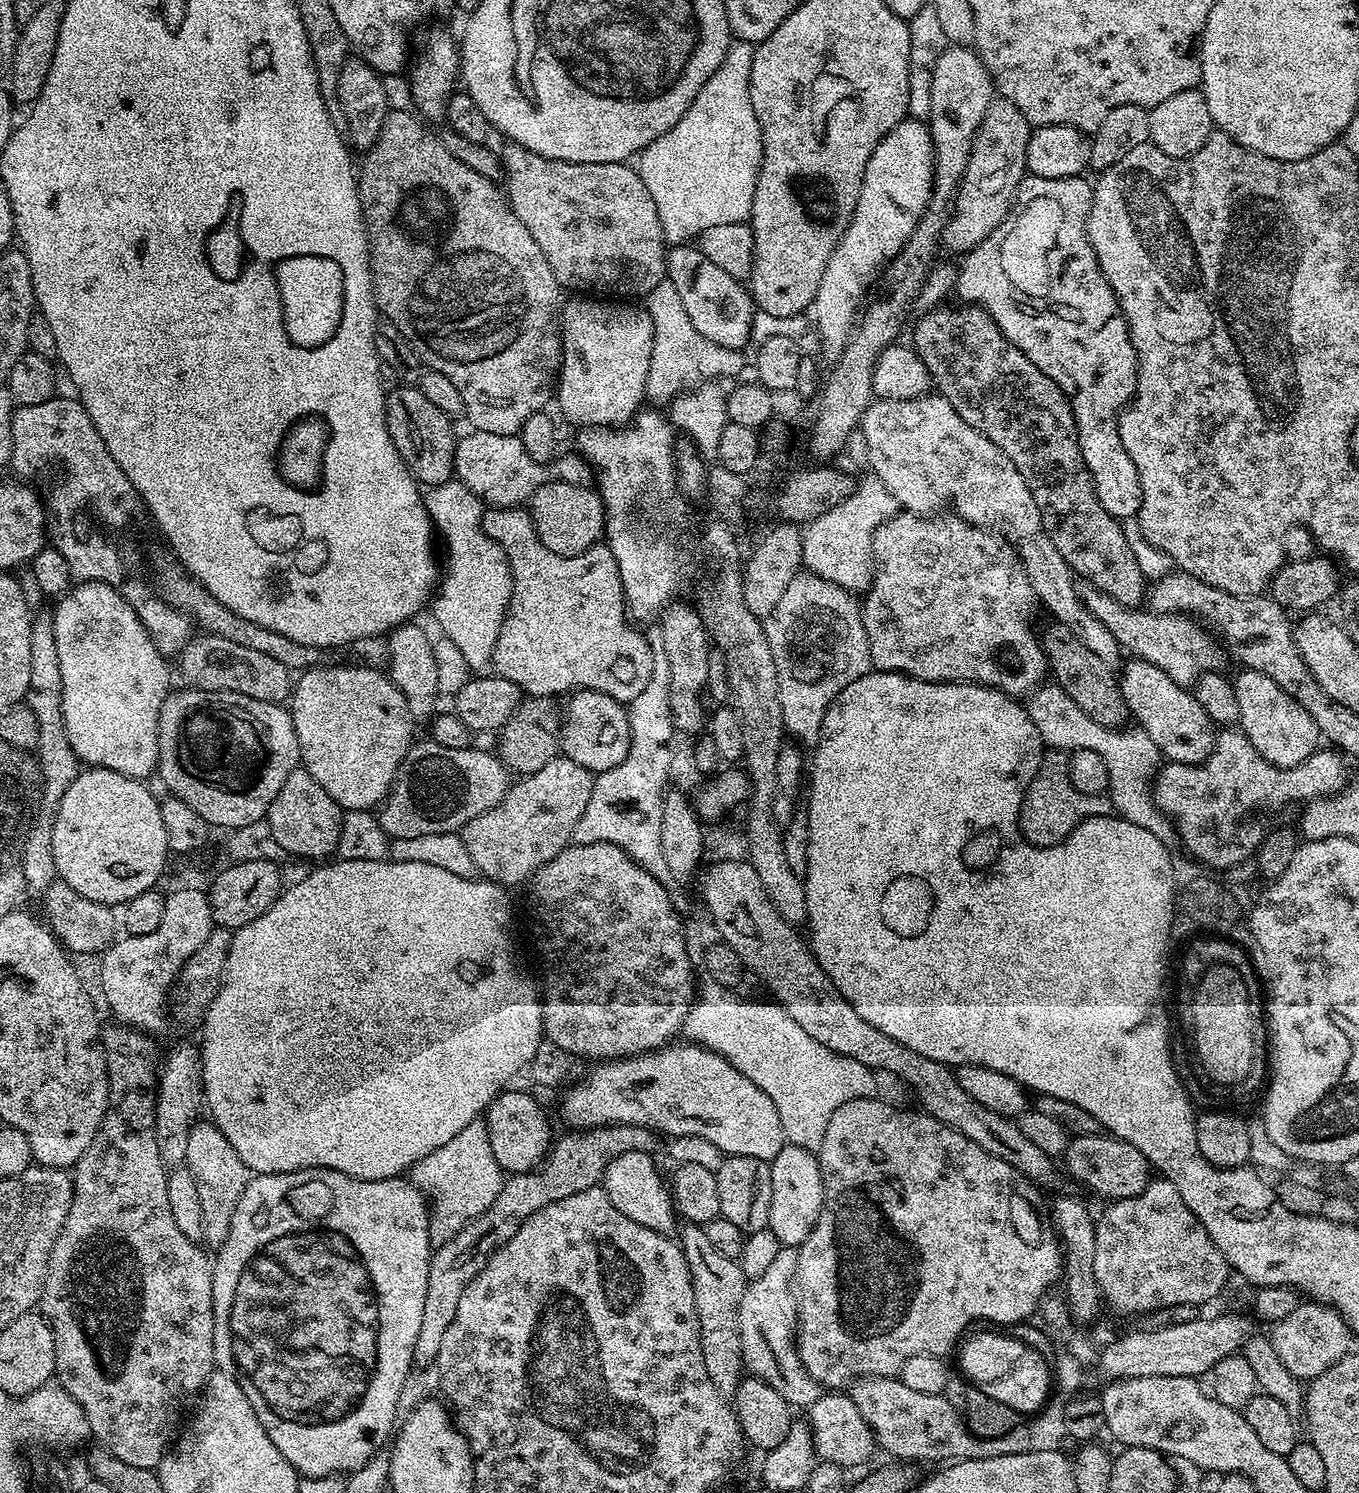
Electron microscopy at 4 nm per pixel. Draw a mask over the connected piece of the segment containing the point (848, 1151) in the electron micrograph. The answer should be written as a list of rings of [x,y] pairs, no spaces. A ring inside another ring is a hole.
[[[865,1098],[863,1100],[851,1100],[850,1102],[846,1102],[846,1106],[838,1106],[838,1110],[834,1110],[834,1114],[826,1126],[826,1135],[822,1138],[822,1146],[818,1153],[820,1173],[822,1174],[822,1182],[824,1183],[822,1210],[818,1214],[818,1222],[814,1226],[814,1230],[810,1230],[806,1242],[799,1245],[800,1253],[798,1254],[796,1289],[800,1291],[800,1323],[796,1330],[796,1353],[800,1356],[802,1366],[806,1366],[806,1370],[809,1374],[828,1390],[843,1389],[843,1384],[845,1384],[845,1386],[851,1385],[857,1378],[863,1378],[865,1376],[899,1377],[902,1366],[906,1366],[907,1360],[914,1358],[914,1354],[944,1356],[948,1354],[948,1351],[950,1351],[952,1347],[952,1351],[957,1347],[958,1341],[969,1331],[968,1323],[970,1323],[971,1320],[993,1320],[993,1322],[996,1323],[993,1325],[996,1326],[1004,1326],[1000,1324],[1011,1326],[1027,1321],[1029,1317],[1031,1317],[1028,1315],[1030,1315],[1035,1308],[1037,1311],[1037,1309],[1041,1307],[1042,1301],[1049,1295],[1048,1287],[1050,1287],[1056,1279],[1058,1281],[1061,1279],[1064,1266],[1064,1253],[1062,1251],[1062,1245],[1056,1235],[1056,1225],[1052,1222],[1050,1204],[1047,1199],[1044,1201],[1043,1195],[1045,1195],[1045,1193],[1041,1191],[1037,1185],[1033,1184],[1028,1177],[1021,1174],[1014,1166],[1010,1166],[1010,1162],[1002,1162],[1002,1158],[994,1158],[994,1154],[986,1154],[986,1150],[982,1150],[982,1146],[978,1146],[978,1142],[970,1142],[970,1138],[966,1138],[966,1134],[958,1134],[958,1130],[946,1126],[938,1118],[921,1114],[919,1111],[916,1111],[917,1113],[903,1112],[902,1109],[895,1108],[894,1105],[887,1104],[886,1101],[880,1099],[881,1098]]]

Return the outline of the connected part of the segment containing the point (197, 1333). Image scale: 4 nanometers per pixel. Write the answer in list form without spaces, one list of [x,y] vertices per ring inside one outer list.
[[[115,1026],[116,1028],[105,1027],[100,1033],[100,1042],[104,1046],[104,1061],[106,1062],[106,1070],[108,1071],[108,1109],[104,1112],[104,1121],[98,1126],[98,1130],[94,1134],[94,1138],[90,1142],[90,1146],[82,1154],[82,1158],[74,1166],[74,1175],[72,1176],[72,1205],[64,1219],[62,1230],[58,1234],[58,1238],[54,1242],[54,1250],[50,1250],[50,1262],[46,1270],[46,1282],[42,1286],[42,1294],[38,1305],[39,1311],[42,1313],[54,1334],[54,1346],[56,1347],[56,1374],[55,1379],[60,1387],[64,1388],[70,1398],[74,1398],[74,1402],[78,1402],[78,1406],[82,1406],[82,1410],[88,1419],[88,1431],[94,1437],[95,1443],[99,1447],[104,1448],[110,1454],[114,1454],[114,1458],[122,1458],[122,1462],[127,1462],[129,1466],[142,1466],[143,1468],[156,1469],[160,1465],[160,1459],[170,1451],[170,1445],[173,1443],[174,1437],[177,1435],[178,1427],[176,1423],[180,1420],[180,1400],[184,1400],[187,1396],[195,1397],[197,1393],[204,1387],[204,1383],[210,1378],[210,1374],[216,1368],[216,1359],[214,1358],[214,1294],[212,1293],[212,1266],[213,1261],[210,1256],[203,1252],[205,1249],[199,1243],[190,1238],[186,1238],[186,1234],[182,1234],[182,1230],[178,1230],[174,1218],[170,1214],[170,1202],[166,1195],[166,1182],[168,1181],[168,1172],[166,1165],[162,1162],[162,1158],[158,1154],[158,1138],[154,1134],[154,1122],[156,1121],[156,1085],[158,1083],[158,1065],[161,1063],[161,1053],[156,1053],[156,1044],[151,1035],[141,1032],[138,1028],[130,1028],[127,1026]]]

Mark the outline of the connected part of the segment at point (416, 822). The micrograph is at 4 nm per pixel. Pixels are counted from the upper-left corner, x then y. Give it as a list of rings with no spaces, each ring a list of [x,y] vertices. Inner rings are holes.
[[[431,738],[413,743],[408,749],[388,799],[378,808],[378,821],[392,840],[419,838],[426,834],[442,834],[463,829],[478,814],[498,806],[510,787],[509,769],[499,755],[477,746],[450,750],[435,744]]]

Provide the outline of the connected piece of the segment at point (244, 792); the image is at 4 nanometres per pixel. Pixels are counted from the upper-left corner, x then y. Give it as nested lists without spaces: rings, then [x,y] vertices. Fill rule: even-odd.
[[[184,686],[181,692],[176,691],[169,691],[160,715],[160,762],[158,774],[164,779],[165,789],[182,802],[186,802],[186,806],[190,806],[190,810],[198,810],[198,814],[202,818],[206,818],[206,822],[210,826],[248,827],[252,822],[265,819],[270,810],[270,802],[274,802],[274,797],[278,795],[278,790],[282,790],[282,786],[286,783],[286,778],[290,778],[290,774],[300,764],[298,734],[294,730],[291,711],[284,704],[262,702],[258,698],[250,698],[246,694],[207,692],[201,688],[191,686]]]

